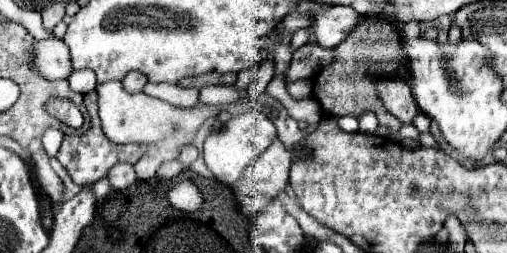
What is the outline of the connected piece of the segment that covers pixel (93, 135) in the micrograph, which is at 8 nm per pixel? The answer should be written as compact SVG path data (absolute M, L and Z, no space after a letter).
M90 91L84 95L84 105L86 109L90 111L90 117L92 117L92 127L86 135L70 135L70 137L64 137L62 141L62 147L56 155L56 159L68 169L72 181L80 187L84 185L94 185L98 179L102 179L106 175L106 171L118 163L118 161L124 161L124 163L136 163L140 157L142 157L142 147L138 145L114 145L110 143L104 135L102 135L102 127L100 127L100 117L98 117L98 103L96 103L98 95L96 91Z

